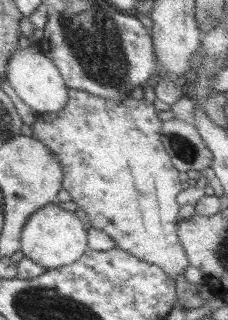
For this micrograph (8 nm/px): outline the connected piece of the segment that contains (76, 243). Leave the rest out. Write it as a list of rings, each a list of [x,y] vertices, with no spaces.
[[[49,203],[37,209],[37,212],[26,220],[20,238],[20,250],[25,258],[46,270],[73,264],[89,249],[88,230],[83,228],[83,224],[84,220],[79,219],[75,212],[69,212],[68,209]]]

